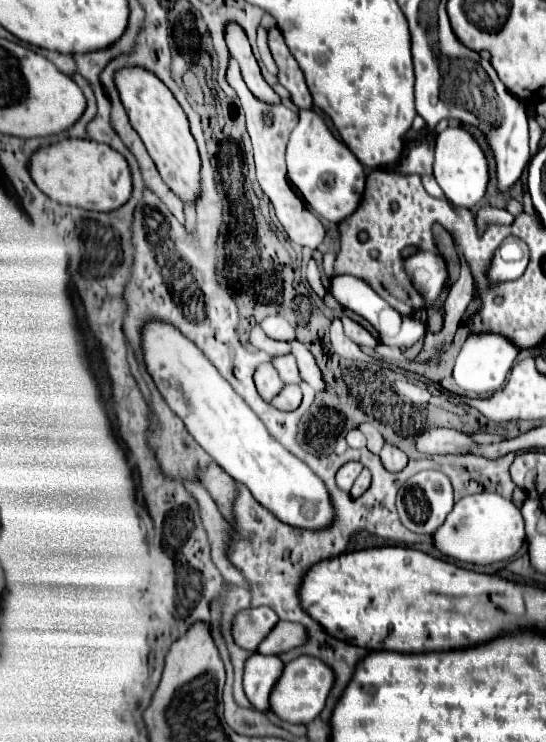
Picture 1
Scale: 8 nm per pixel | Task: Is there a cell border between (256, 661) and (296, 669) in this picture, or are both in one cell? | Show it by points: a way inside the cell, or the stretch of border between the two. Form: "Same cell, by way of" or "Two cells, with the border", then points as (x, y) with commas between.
Two cells, with the border (270, 710), (270, 693), (275, 689), (276, 683), (278, 683), (279, 678), (281, 678), (281, 676), (283, 675), (285, 663)

